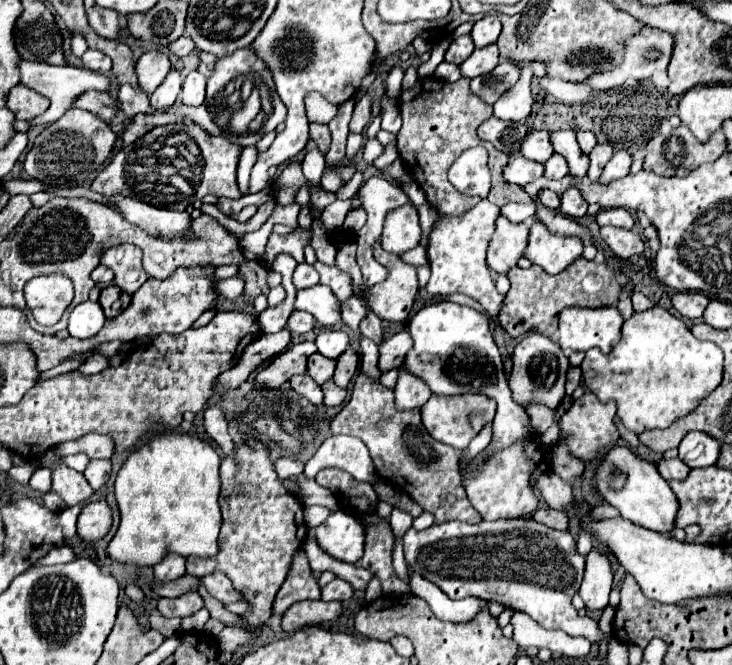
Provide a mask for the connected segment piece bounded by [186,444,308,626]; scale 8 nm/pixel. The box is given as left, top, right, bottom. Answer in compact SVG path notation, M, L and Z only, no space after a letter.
M248 444L236 446L236 456L222 460L220 478L220 508L224 518L220 530L220 552L208 560L188 558L186 572L200 578L216 570L224 572L234 588L254 606L254 612L244 618L258 626L272 616L276 592L288 574L294 550L306 540L308 526L302 516L302 504L284 490L266 450L252 450Z

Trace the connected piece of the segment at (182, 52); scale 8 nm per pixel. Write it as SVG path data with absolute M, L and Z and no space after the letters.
M182 36L182 38L178 38L176 42L170 44L170 50L172 50L172 54L176 54L176 56L188 56L194 48L196 48L194 42L192 42L190 38L186 38L186 36Z

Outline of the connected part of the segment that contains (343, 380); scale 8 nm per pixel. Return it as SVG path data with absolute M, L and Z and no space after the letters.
M348 348L348 350L336 360L336 372L334 372L334 378L332 378L332 380L334 380L338 386L346 388L346 386L350 384L352 376L356 374L356 370L358 370L358 354L356 354L352 348Z

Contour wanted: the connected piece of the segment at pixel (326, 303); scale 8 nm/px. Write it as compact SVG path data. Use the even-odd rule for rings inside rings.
M316 284L316 286L312 286L312 288L298 290L294 308L296 308L296 310L310 312L320 326L340 328L340 324L342 324L340 302L338 302L338 298L334 296L334 292L332 292L330 286Z

